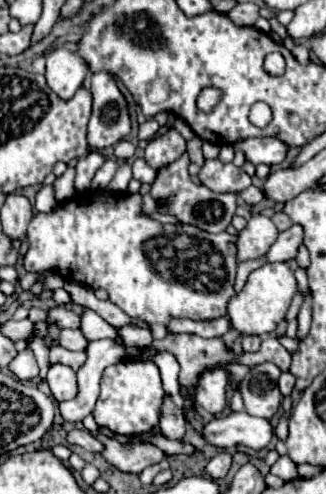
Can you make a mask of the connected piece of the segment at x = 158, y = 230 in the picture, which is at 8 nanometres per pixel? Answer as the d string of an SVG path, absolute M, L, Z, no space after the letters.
M98 193L96 197L91 196L82 199L74 199L63 203L58 208L50 211L50 213L36 213L28 225L28 241L30 241L30 249L24 257L24 267L26 271L52 271L56 275L60 275L62 279L66 281L76 281L76 283L82 283L82 285L88 285L90 289L106 289L108 295L110 295L110 301L114 305L118 305L126 315L134 317L134 319L142 319L146 321L148 329L152 331L152 337L160 337L164 335L164 327L168 325L168 319L172 317L188 317L188 319L194 319L194 321L204 321L204 319L218 319L218 317L224 317L226 315L226 305L228 301L232 299L234 295L234 279L236 279L236 235L228 235L226 231L224 233L218 233L218 235L212 235L212 233L206 233L198 227L188 227L188 225L182 225L182 223L176 223L176 225L162 225L146 215L142 215L140 207L142 207L142 197L140 193L121 194L121 196L110 195L110 193Z

